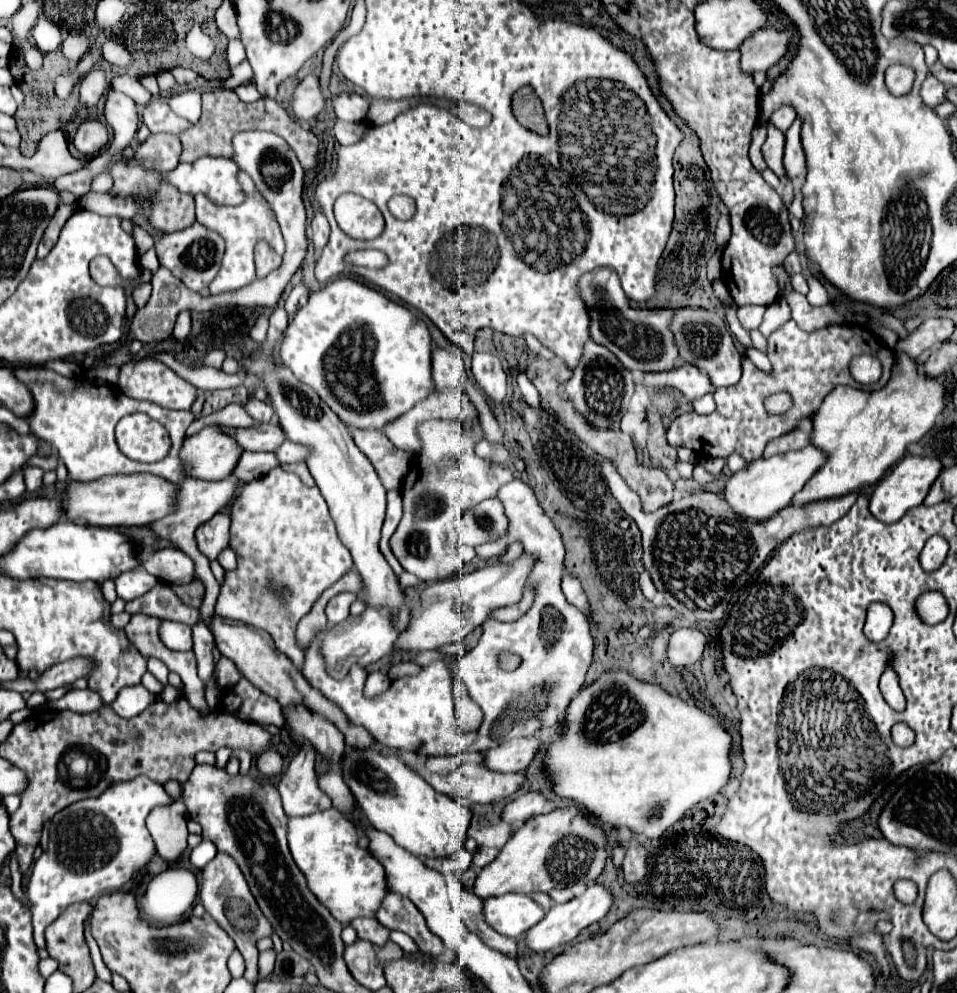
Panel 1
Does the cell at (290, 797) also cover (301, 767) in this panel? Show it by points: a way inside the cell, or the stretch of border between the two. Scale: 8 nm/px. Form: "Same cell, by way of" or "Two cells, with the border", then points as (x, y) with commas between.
Same cell, by way of (302, 787)

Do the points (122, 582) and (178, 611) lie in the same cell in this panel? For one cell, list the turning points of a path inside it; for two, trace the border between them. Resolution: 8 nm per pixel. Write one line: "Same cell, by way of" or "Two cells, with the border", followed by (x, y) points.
Two cells, with the border (127, 602), (137, 599), (138, 597), (142, 597), (144, 593), (150, 591), (150, 589), (152, 589), (152, 587), (155, 587), (159, 582)

